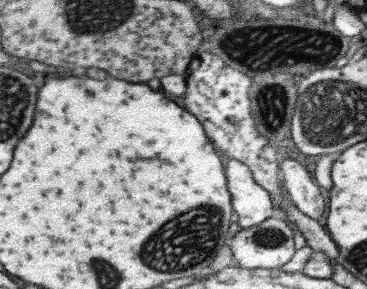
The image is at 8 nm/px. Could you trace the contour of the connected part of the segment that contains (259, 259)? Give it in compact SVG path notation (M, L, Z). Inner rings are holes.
M271 216L258 225L238 230L228 240L228 246L239 267L280 268L295 251L293 232L284 219Z

